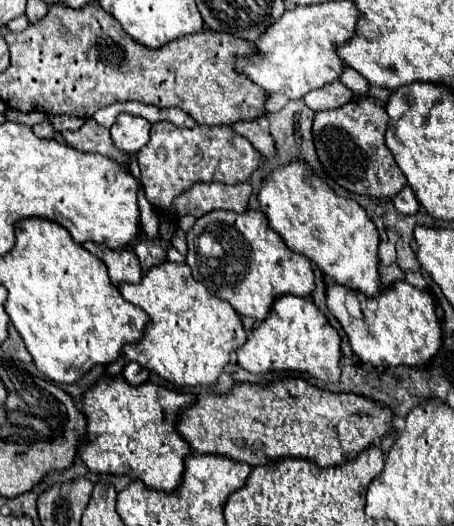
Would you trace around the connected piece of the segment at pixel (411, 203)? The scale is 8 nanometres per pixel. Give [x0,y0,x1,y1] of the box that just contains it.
[393,188,419,216]

